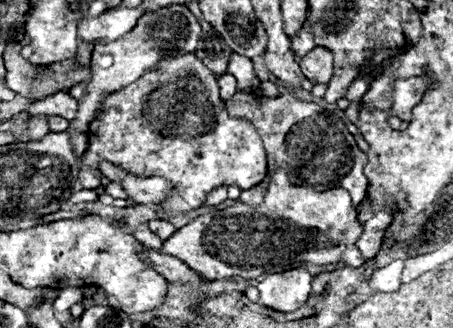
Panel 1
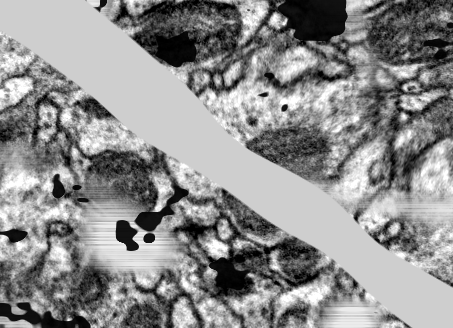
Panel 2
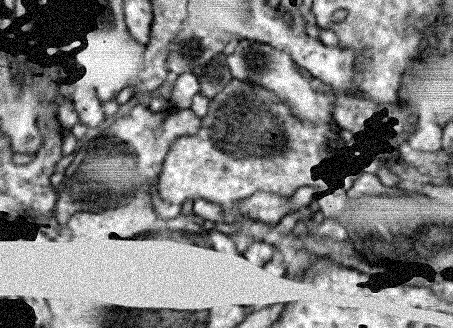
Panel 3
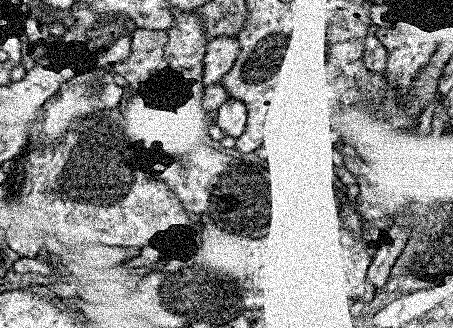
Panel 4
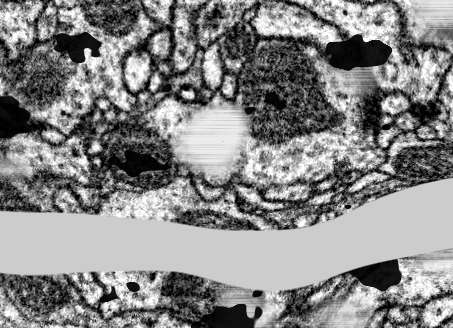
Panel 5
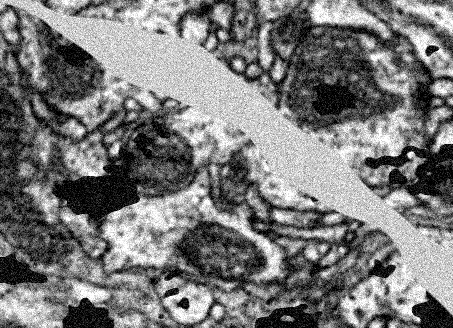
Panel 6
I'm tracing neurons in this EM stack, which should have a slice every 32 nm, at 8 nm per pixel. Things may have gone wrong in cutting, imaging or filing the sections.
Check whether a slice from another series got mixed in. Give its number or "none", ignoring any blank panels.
none

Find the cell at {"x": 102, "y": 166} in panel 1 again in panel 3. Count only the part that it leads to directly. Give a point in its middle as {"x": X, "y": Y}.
{"x": 302, "y": 198}

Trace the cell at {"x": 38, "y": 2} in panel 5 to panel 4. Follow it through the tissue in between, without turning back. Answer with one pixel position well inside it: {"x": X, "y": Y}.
{"x": 410, "y": 51}

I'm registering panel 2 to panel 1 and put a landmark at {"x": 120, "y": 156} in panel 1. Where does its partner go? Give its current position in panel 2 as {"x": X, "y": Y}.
{"x": 332, "y": 88}

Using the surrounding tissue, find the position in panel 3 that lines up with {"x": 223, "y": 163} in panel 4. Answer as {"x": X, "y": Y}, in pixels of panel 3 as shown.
{"x": 118, "y": 131}

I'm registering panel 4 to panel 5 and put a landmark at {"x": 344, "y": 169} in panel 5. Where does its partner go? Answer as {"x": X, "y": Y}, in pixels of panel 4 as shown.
{"x": 50, "y": 247}

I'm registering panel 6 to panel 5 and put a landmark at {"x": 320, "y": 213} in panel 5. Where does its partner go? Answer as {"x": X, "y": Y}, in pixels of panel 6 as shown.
{"x": 330, "y": 247}

